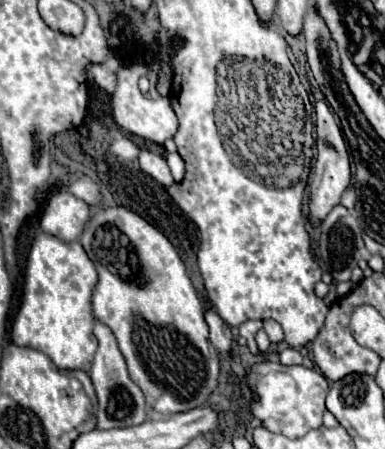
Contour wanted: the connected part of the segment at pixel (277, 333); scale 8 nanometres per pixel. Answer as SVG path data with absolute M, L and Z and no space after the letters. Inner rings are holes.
M266 319L264 321L264 331L268 333L272 343L280 343L284 339L284 331L282 331L282 327L274 319Z

